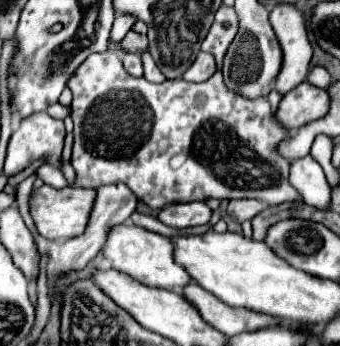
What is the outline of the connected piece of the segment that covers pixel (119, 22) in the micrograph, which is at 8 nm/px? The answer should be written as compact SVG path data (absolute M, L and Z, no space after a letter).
M117 16L115 22L113 22L113 28L111 28L111 36L109 36L109 40L111 40L113 44L121 42L123 36L131 30L133 24L135 24L135 18L131 18L131 16Z

